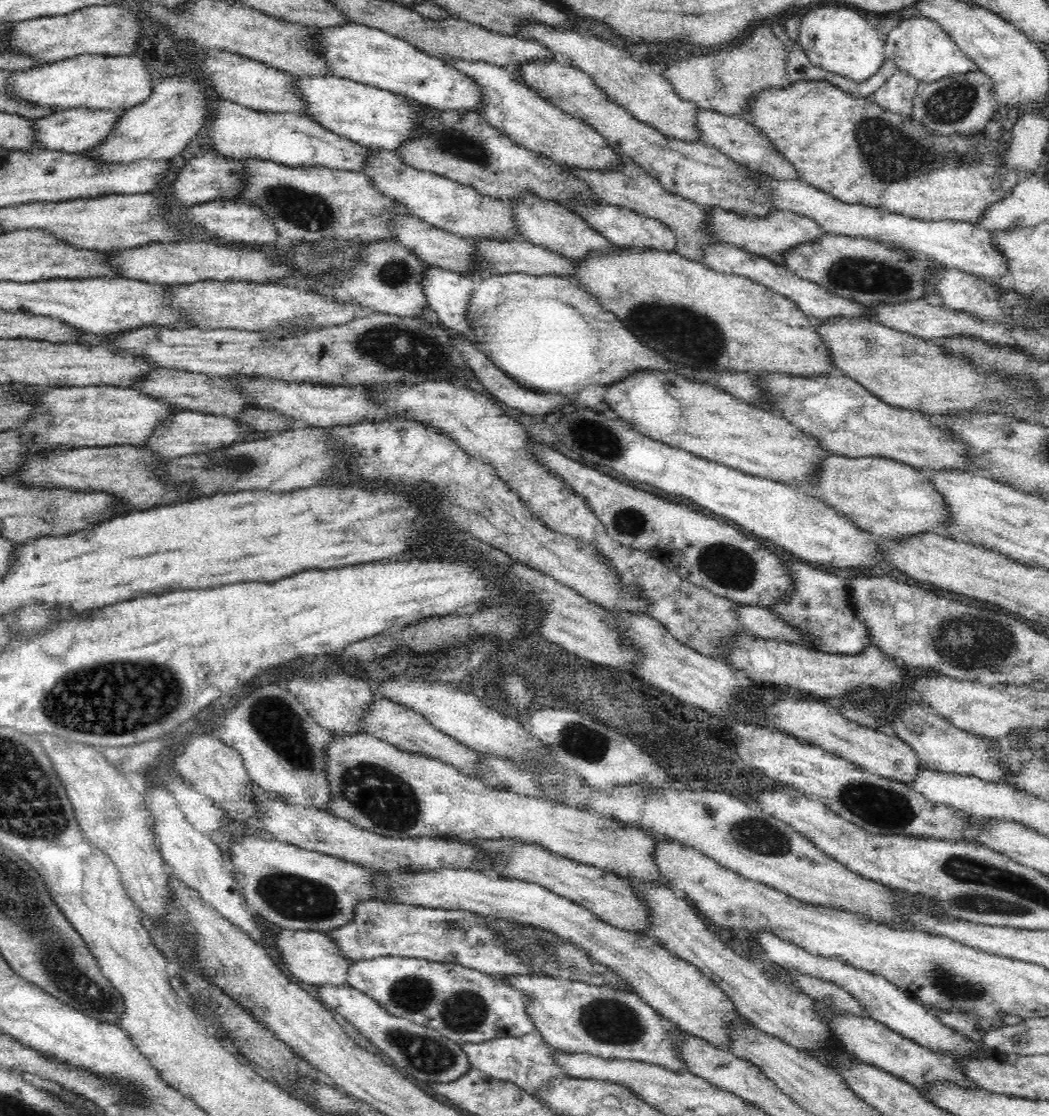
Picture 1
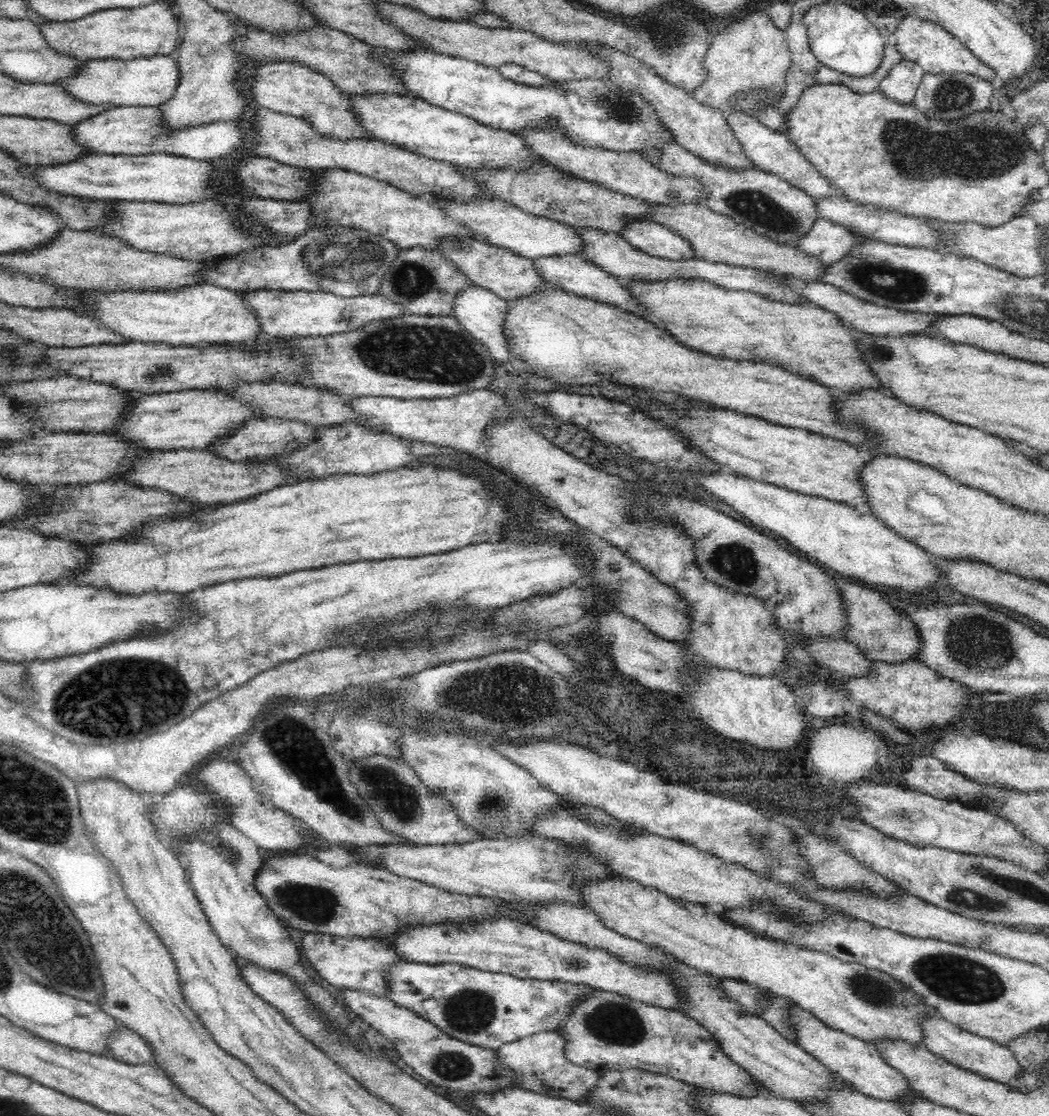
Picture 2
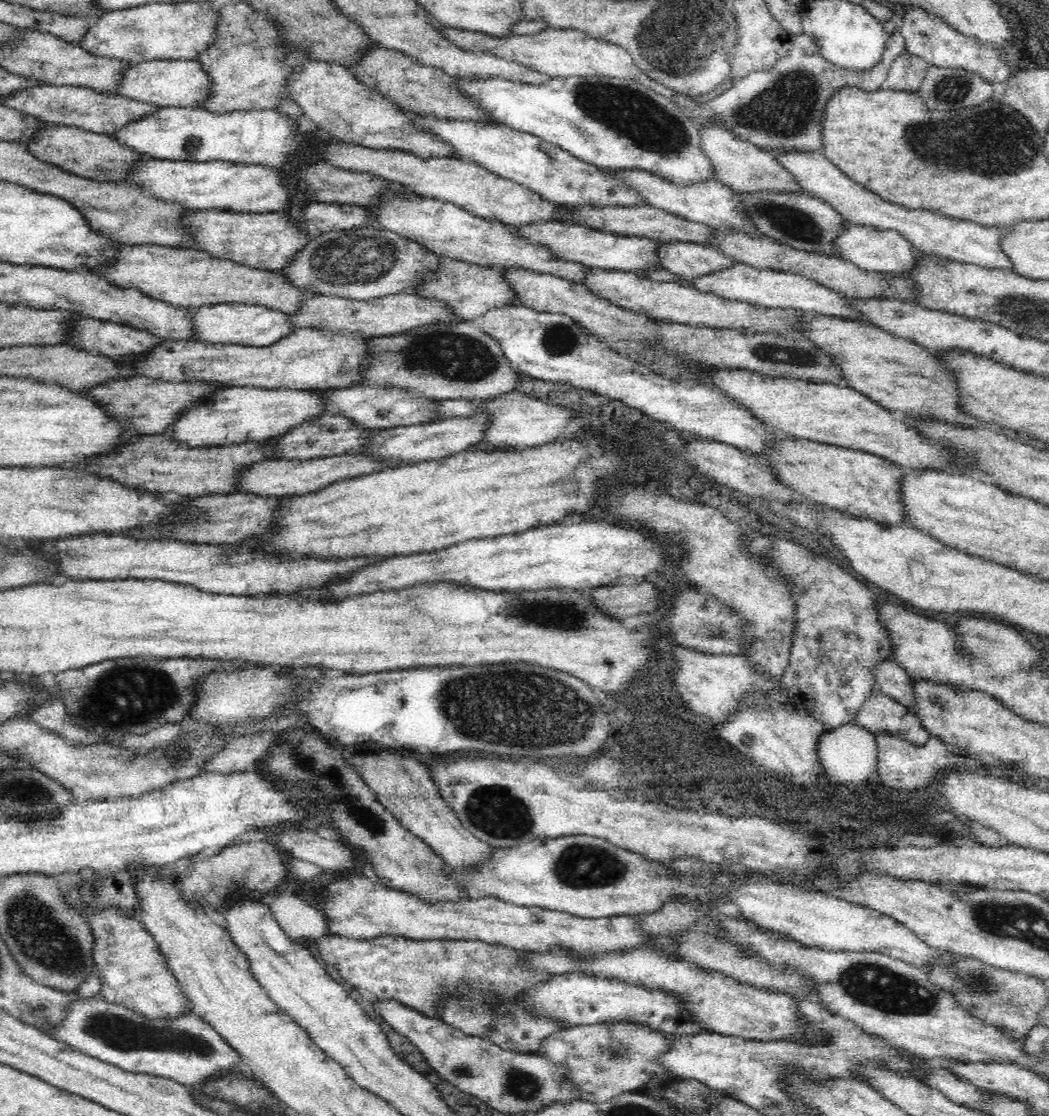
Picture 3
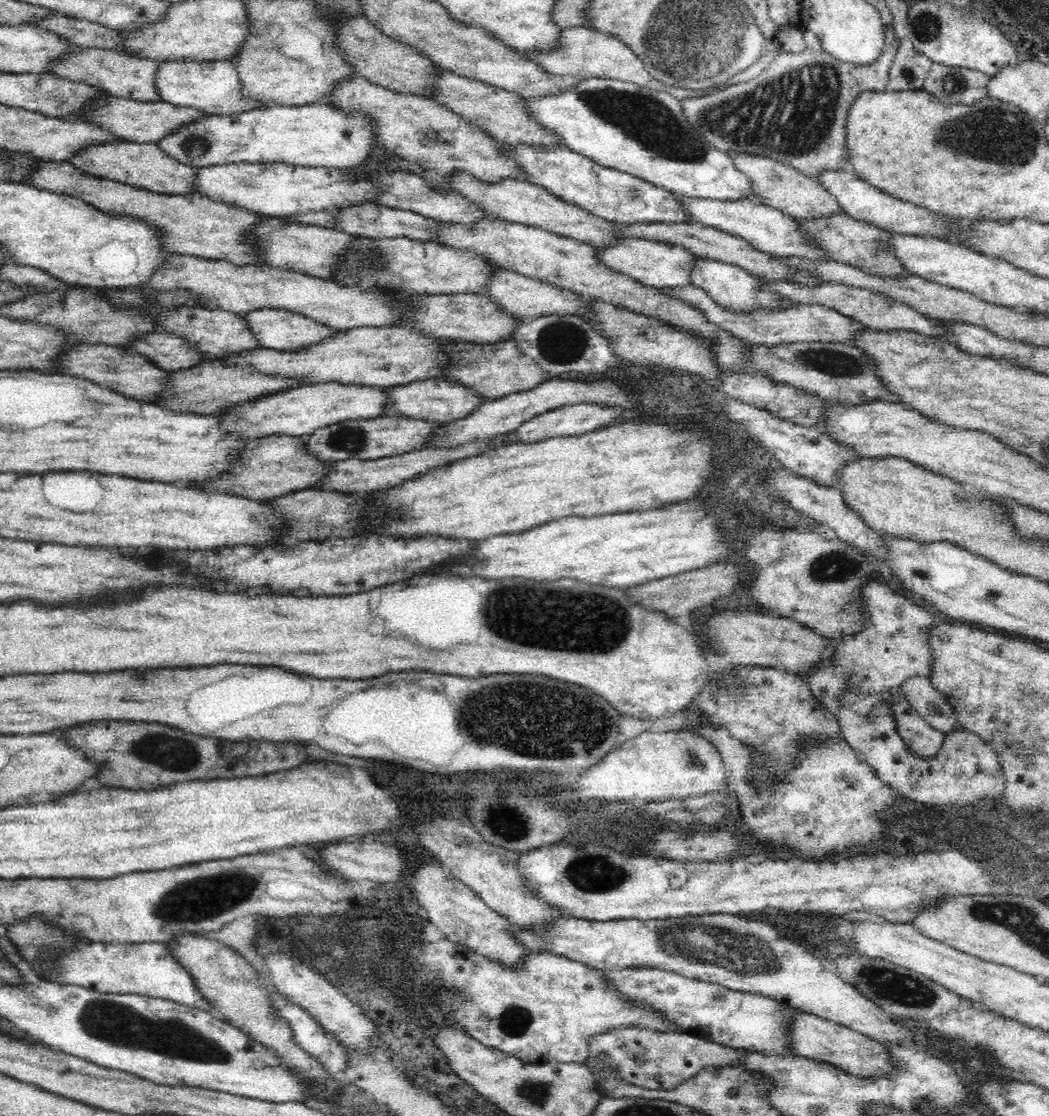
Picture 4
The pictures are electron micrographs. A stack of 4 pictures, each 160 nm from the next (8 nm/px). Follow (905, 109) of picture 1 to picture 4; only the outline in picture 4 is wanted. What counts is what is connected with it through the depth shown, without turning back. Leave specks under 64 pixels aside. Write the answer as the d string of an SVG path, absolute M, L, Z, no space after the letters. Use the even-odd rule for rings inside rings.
M897 37L896 47L897 52L890 68L888 91L923 89L933 61L921 54L908 37Z

